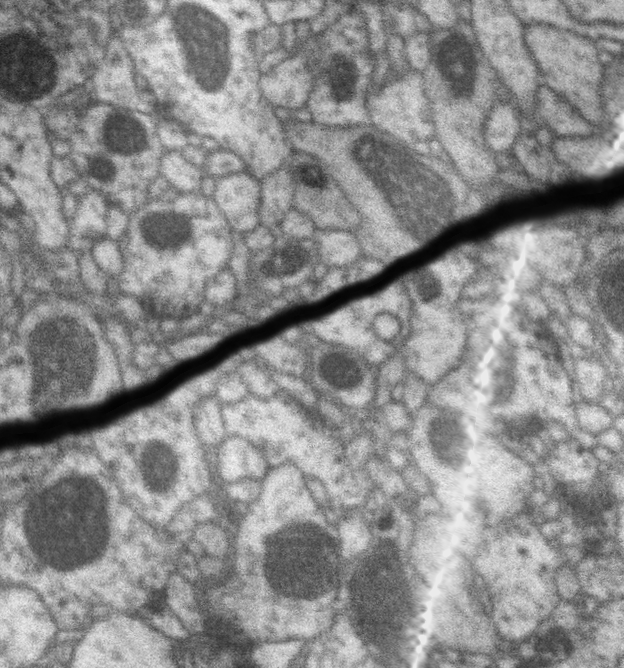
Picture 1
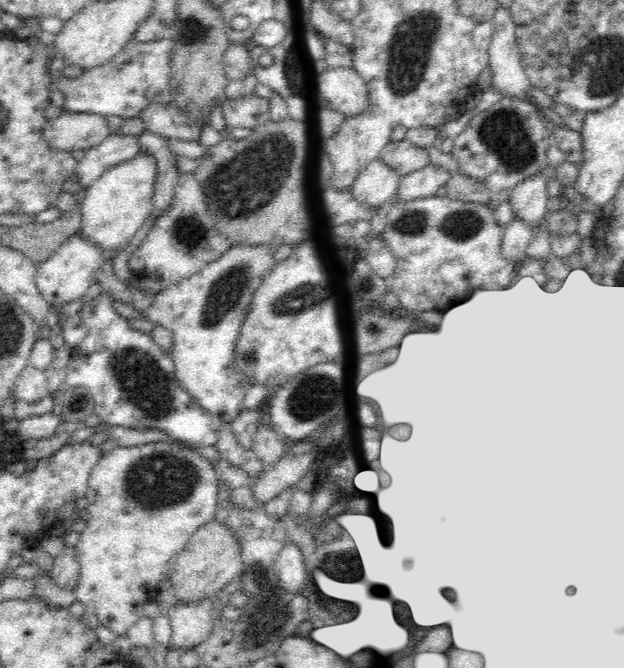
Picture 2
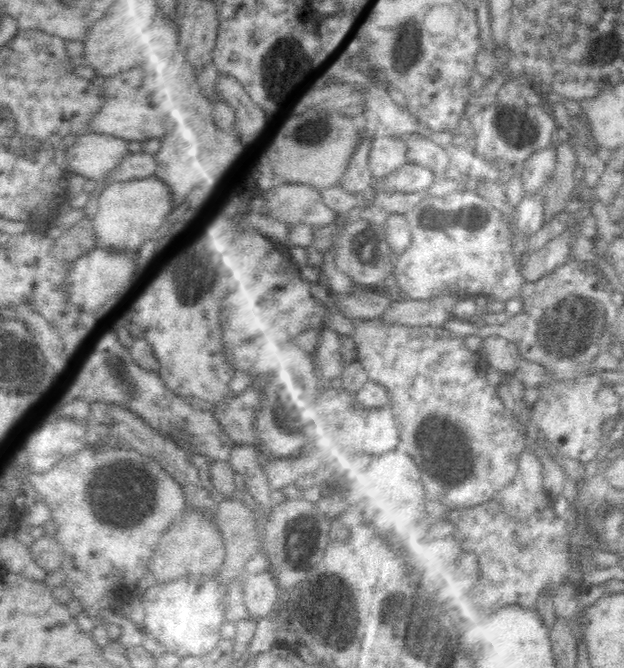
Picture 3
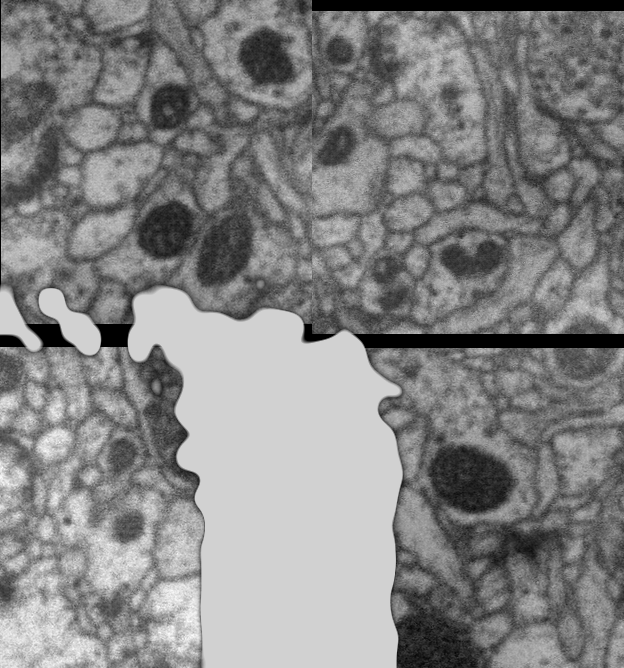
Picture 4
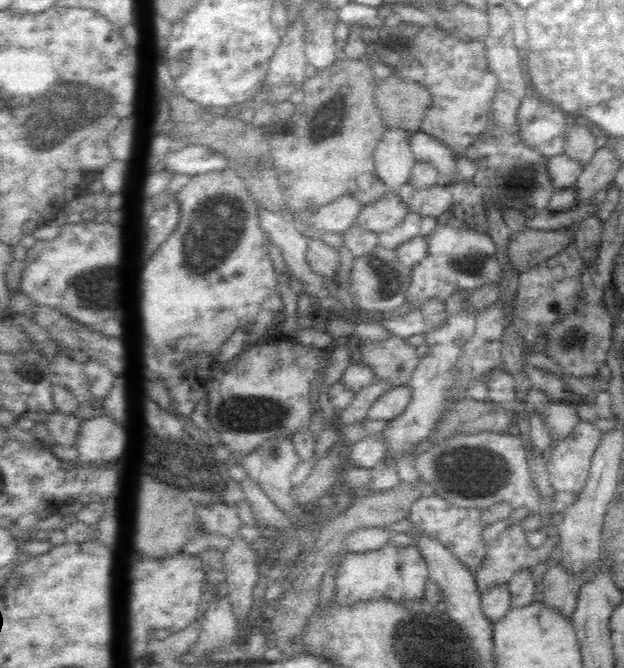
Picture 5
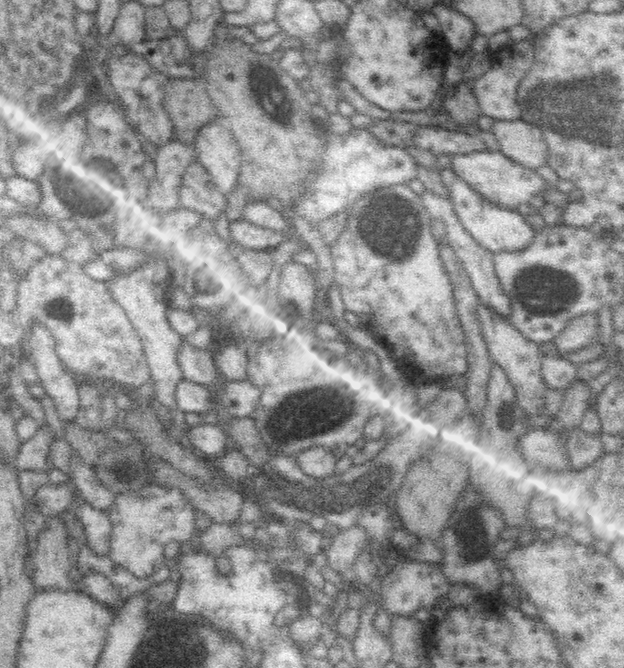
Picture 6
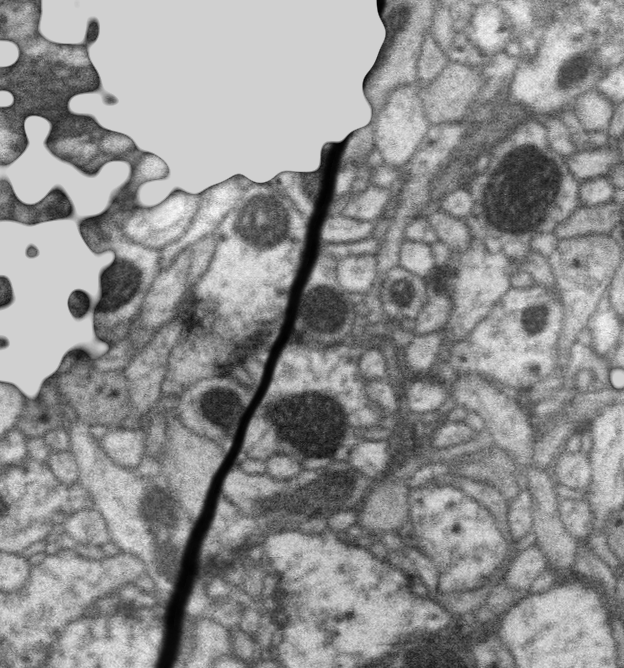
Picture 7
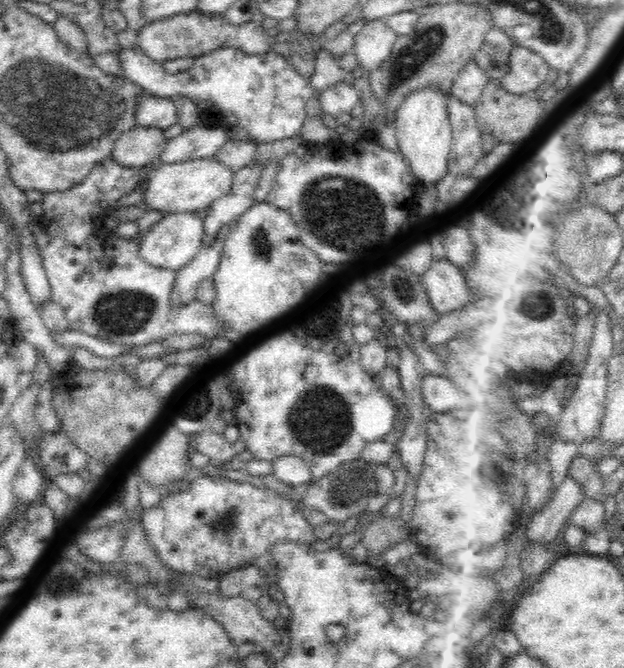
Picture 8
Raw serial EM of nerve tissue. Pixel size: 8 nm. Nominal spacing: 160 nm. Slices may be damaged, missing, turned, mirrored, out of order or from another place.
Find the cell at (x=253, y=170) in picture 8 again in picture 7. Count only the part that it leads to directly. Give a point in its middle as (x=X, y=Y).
(x=218, y=200)

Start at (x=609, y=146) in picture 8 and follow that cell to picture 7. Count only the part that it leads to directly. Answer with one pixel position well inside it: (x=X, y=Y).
(x=583, y=165)

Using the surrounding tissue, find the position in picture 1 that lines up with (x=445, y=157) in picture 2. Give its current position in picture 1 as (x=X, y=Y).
(x=171, y=164)

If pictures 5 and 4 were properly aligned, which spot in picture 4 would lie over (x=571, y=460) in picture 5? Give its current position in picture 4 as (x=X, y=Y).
(x=579, y=473)

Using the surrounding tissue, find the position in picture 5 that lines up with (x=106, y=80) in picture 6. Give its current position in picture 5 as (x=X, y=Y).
(x=515, y=74)

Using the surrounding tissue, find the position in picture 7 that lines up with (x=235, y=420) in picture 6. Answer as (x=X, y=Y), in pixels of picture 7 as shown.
(x=363, y=422)

